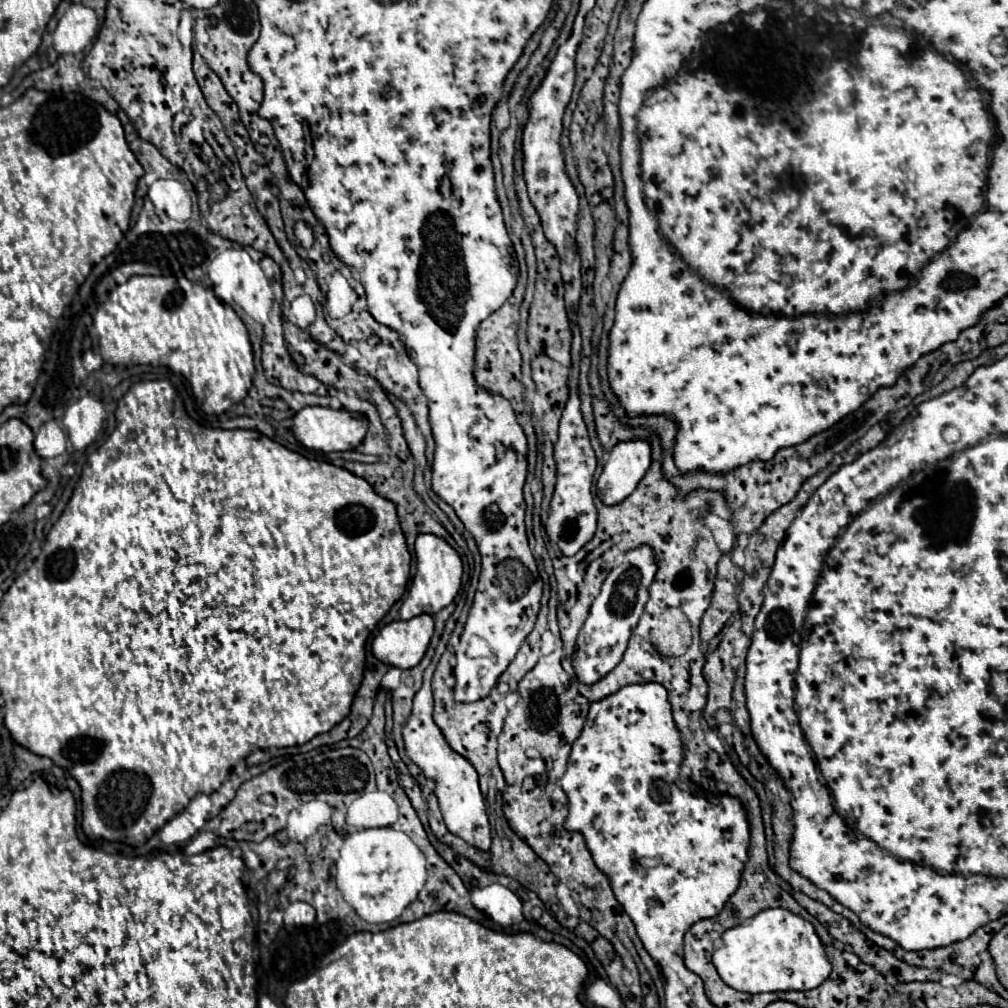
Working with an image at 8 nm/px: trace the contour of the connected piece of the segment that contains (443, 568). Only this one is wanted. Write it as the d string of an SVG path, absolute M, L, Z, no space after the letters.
M431 533L419 535L415 541L415 555L417 555L417 573L411 581L409 595L401 605L401 611L399 611L401 619L411 619L421 613L435 615L437 611L441 611L443 607L447 607L455 599L455 595L461 587L461 575L463 575L461 557L441 537L431 535Z

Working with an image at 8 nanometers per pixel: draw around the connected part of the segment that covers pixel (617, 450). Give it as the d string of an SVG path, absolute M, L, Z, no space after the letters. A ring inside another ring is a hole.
M645 439L623 441L611 449L611 457L597 481L603 503L615 505L635 491L651 465L651 445Z

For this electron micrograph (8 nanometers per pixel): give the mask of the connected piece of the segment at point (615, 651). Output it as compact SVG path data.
M639 545L635 549L629 549L623 557L623 563L611 569L601 587L599 597L593 601L585 625L579 631L577 649L573 655L573 667L577 671L579 681L591 685L605 677L621 661L627 649L627 641L631 637L631 629L639 623L639 617L643 615L645 605L649 601L649 587L655 581L657 569L657 553L651 545Z

